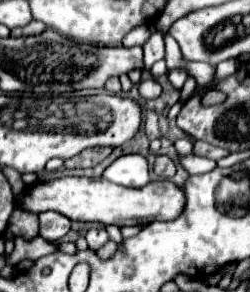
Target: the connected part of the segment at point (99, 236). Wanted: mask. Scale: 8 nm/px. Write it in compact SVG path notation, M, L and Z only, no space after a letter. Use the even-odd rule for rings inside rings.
M94 227L94 229L90 229L90 231L86 233L86 241L88 241L88 247L90 247L92 251L96 251L96 249L102 247L102 245L106 245L108 239L110 239L110 237L108 237L108 233L106 233L104 227Z

